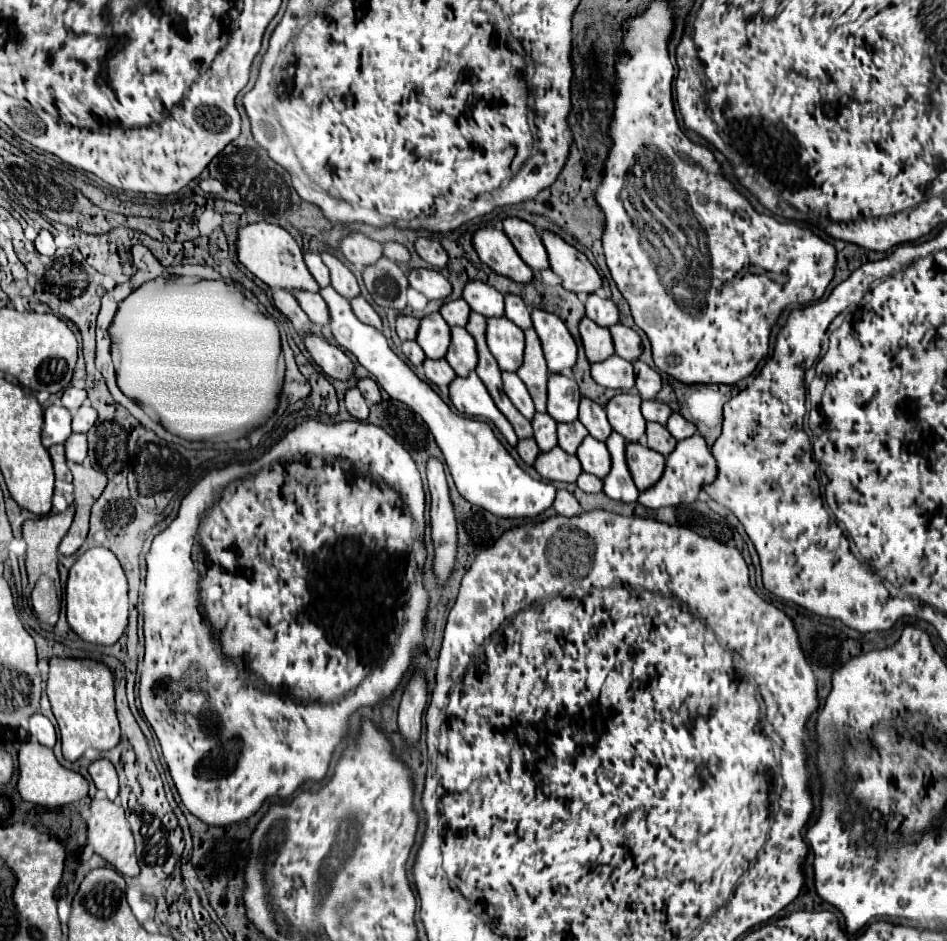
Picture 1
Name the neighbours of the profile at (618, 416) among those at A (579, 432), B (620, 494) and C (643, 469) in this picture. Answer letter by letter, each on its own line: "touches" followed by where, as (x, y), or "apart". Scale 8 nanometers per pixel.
A: apart
B: touches (620, 435)
C: touches (635, 441)

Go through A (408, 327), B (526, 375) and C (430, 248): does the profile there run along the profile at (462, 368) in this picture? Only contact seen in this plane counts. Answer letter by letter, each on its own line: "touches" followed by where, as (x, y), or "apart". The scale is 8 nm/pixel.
A: apart
B: apart
C: apart

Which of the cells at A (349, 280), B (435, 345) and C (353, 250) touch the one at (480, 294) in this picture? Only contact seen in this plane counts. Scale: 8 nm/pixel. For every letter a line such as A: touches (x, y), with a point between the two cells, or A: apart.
A: apart
B: apart
C: apart

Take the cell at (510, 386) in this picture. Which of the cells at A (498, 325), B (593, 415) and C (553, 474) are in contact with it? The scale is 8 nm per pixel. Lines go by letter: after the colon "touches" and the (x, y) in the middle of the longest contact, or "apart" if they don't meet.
A: touches (508, 371)
B: apart
C: apart

